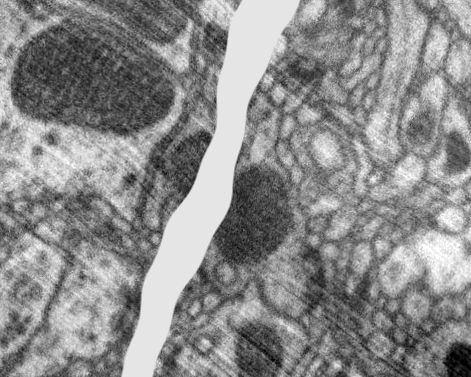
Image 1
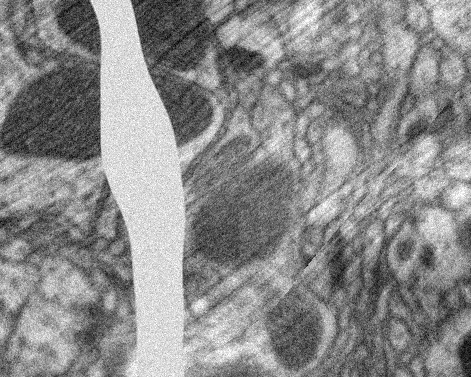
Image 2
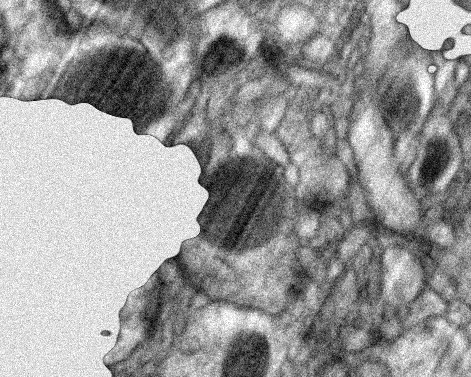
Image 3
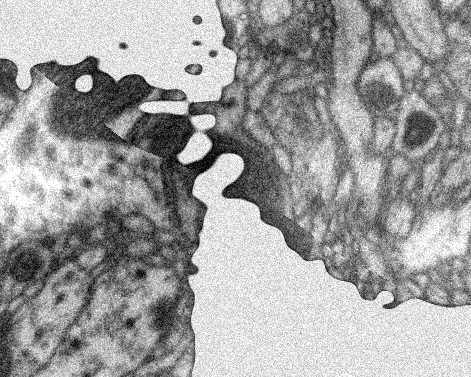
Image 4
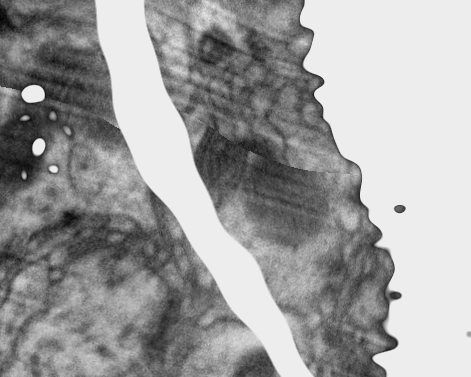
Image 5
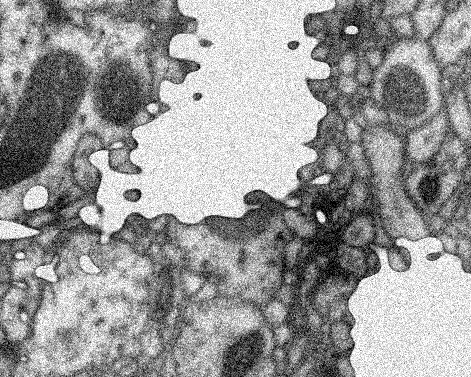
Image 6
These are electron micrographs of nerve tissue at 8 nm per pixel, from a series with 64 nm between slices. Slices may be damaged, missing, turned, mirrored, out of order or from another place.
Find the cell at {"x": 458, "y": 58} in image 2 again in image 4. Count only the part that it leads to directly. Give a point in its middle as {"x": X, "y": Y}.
{"x": 407, "y": 60}

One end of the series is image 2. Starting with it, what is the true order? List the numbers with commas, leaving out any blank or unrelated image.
2, 1, 4, 3, 5, 6

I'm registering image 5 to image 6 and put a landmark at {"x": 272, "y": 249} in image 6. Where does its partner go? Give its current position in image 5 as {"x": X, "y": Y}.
{"x": 322, "y": 246}

